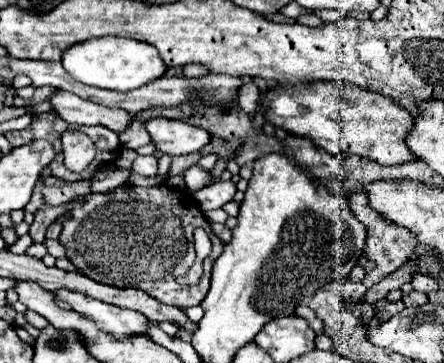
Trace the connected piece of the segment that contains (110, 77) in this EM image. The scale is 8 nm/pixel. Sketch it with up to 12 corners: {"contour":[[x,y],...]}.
{"contour":[[80,42],[62,66],[76,82],[128,92],[164,76],[154,46]]}

